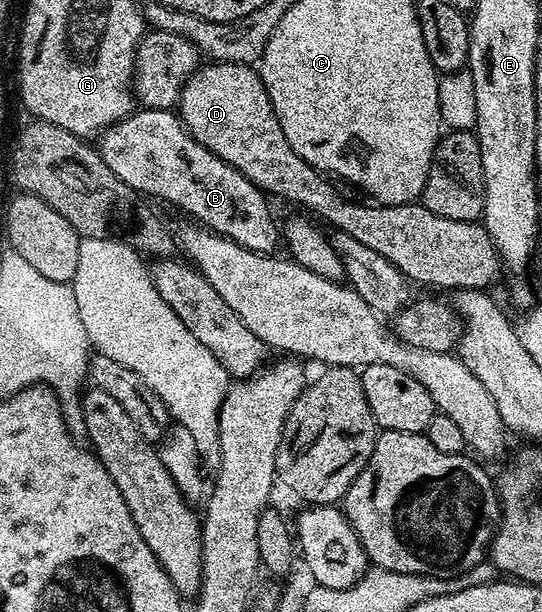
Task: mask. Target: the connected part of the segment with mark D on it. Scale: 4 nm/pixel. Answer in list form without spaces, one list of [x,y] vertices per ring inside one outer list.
[[[220,61],[218,63],[207,63],[196,69],[195,74],[183,84],[183,90],[181,91],[177,104],[177,116],[179,120],[182,121],[183,126],[193,135],[193,139],[197,139],[197,143],[201,143],[201,147],[205,147],[209,151],[213,151],[213,155],[225,159],[225,163],[229,163],[234,169],[241,171],[241,175],[245,175],[245,179],[252,181],[258,189],[262,189],[264,194],[270,195],[272,198],[274,198],[273,196],[284,197],[285,200],[292,201],[295,205],[300,205],[300,207],[303,208],[300,210],[306,211],[316,218],[319,216],[323,221],[328,221],[328,226],[330,226],[331,229],[345,231],[349,235],[353,235],[353,239],[357,239],[357,243],[365,243],[365,247],[373,247],[373,251],[377,251],[377,255],[385,255],[385,259],[389,259],[389,263],[393,263],[393,267],[397,267],[401,270],[401,272],[406,275],[408,282],[414,283],[416,286],[418,286],[417,284],[432,285],[435,289],[451,289],[450,291],[458,291],[460,289],[482,289],[487,291],[492,288],[490,285],[498,279],[499,273],[501,274],[499,253],[493,247],[493,239],[489,239],[486,229],[483,228],[479,221],[445,219],[441,215],[433,215],[433,211],[429,211],[421,203],[412,203],[410,205],[381,205],[378,203],[354,205],[353,202],[346,201],[346,199],[335,190],[336,182],[334,180],[328,179],[320,170],[314,169],[311,165],[307,165],[305,159],[301,159],[293,151],[293,147],[289,147],[289,139],[285,139],[285,131],[281,131],[281,123],[273,111],[273,103],[265,91],[263,78],[259,76],[258,72],[256,72],[252,66],[234,65],[233,63]]]

